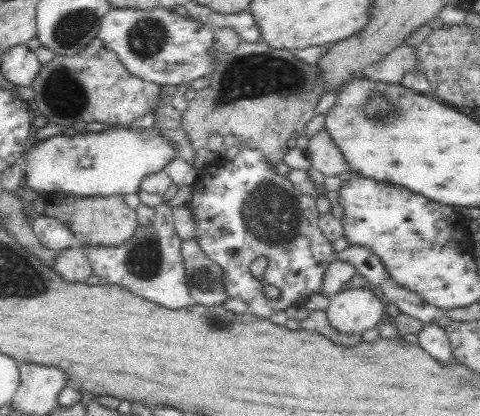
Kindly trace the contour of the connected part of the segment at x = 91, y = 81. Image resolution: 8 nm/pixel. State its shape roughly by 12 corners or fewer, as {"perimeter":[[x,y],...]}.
{"perimeter":[[96,37],[55,55],[32,110],[64,129],[130,124],[162,85],[134,77]]}

